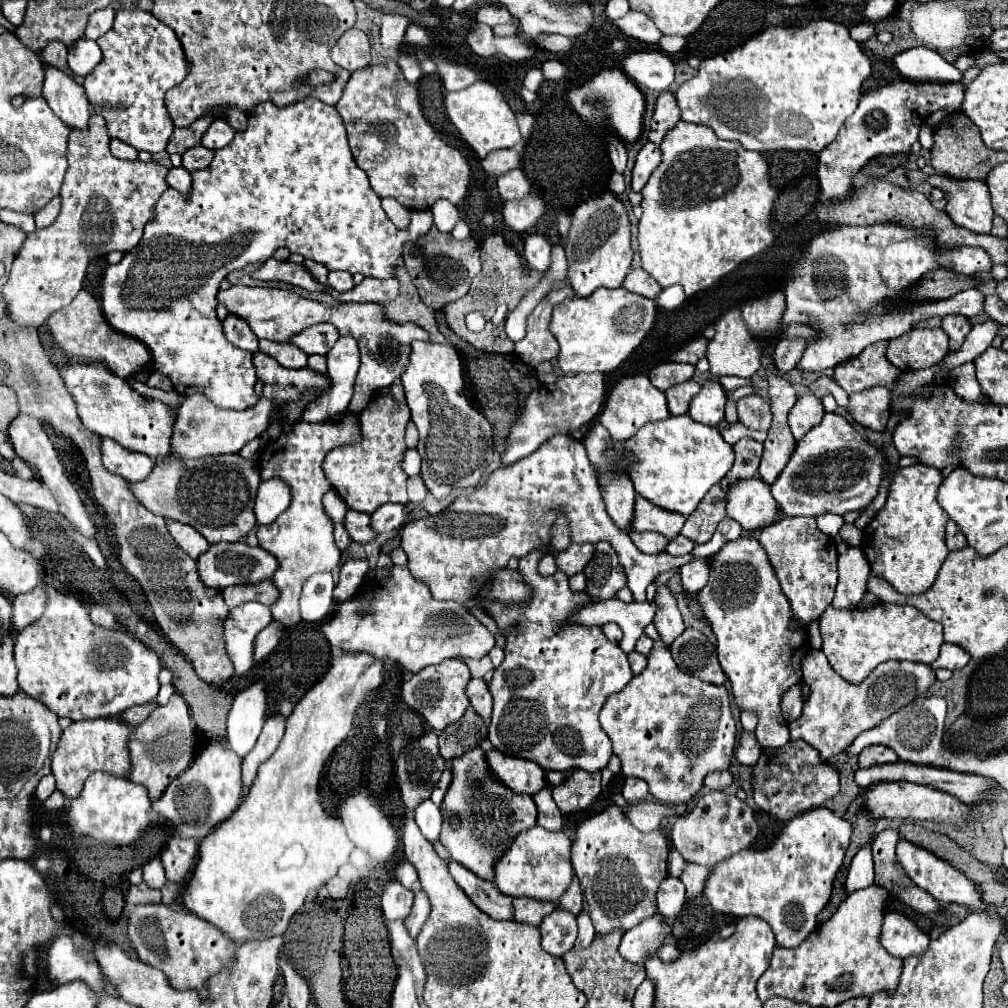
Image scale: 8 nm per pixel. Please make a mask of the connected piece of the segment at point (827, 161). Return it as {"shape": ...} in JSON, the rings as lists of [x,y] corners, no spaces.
{"shape":[[[899,78],[883,88],[865,94],[857,110],[845,120],[837,138],[823,148],[819,154],[819,182],[821,200],[823,198],[847,198],[851,194],[853,176],[875,156],[909,152],[919,132],[919,124],[927,120],[929,114],[945,110],[949,114],[959,112],[965,96],[965,86],[943,84],[943,82],[911,82]]]}

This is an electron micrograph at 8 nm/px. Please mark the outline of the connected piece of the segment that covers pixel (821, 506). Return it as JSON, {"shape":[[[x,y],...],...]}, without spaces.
{"shape":[[[831,412],[797,442],[789,464],[771,486],[771,494],[781,508],[781,516],[847,514],[863,510],[873,502],[883,476],[891,468],[883,450],[881,454],[871,450],[871,444],[859,436],[847,418]]]}

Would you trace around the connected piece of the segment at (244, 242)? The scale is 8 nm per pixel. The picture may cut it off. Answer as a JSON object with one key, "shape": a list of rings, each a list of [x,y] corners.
{"shape":[[[303,98],[301,102],[293,102],[293,104],[283,106],[283,108],[277,108],[273,102],[261,102],[259,106],[255,106],[255,110],[251,114],[247,114],[247,118],[249,118],[247,128],[241,130],[241,132],[235,132],[235,138],[229,146],[215,150],[215,158],[205,170],[191,172],[193,182],[191,182],[191,194],[189,196],[183,196],[175,188],[169,188],[169,190],[163,192],[163,196],[155,204],[153,218],[145,226],[145,234],[143,234],[139,246],[129,250],[119,264],[113,264],[113,266],[107,268],[105,278],[103,278],[103,286],[101,286],[101,308],[103,308],[105,320],[115,330],[119,330],[121,334],[127,334],[127,336],[143,342],[151,352],[151,358],[153,358],[152,372],[139,372],[135,376],[137,381],[146,382],[151,373],[159,372],[159,374],[165,374],[173,382],[173,388],[177,392],[183,392],[183,394],[203,392],[203,394],[207,394],[207,398],[211,398],[211,402],[215,406],[227,408],[227,410],[247,410],[259,400],[259,396],[255,394],[255,380],[257,378],[255,378],[255,366],[251,366],[251,352],[239,350],[237,346],[231,346],[225,340],[223,326],[221,326],[221,322],[215,314],[215,308],[217,308],[215,294],[219,292],[221,280],[229,272],[243,268],[249,262],[259,262],[259,260],[265,262],[267,258],[271,258],[271,254],[277,248],[285,246],[291,252],[301,254],[305,260],[313,260],[313,262],[323,264],[327,270],[347,270],[351,274],[363,274],[363,276],[369,276],[369,278],[383,278],[385,280],[385,278],[393,278],[397,274],[397,266],[401,266],[401,246],[403,246],[403,242],[409,242],[413,238],[427,234],[427,230],[433,224],[431,210],[413,210],[411,212],[411,224],[407,226],[407,230],[399,230],[399,228],[393,226],[393,222],[387,218],[387,214],[381,208],[381,198],[371,190],[367,174],[353,160],[353,154],[349,150],[347,136],[345,136],[345,126],[343,126],[343,120],[341,120],[335,106],[323,104],[317,98]]]}

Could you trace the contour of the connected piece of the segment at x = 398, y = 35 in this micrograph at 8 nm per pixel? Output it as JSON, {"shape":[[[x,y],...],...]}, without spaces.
{"shape":[[[385,14],[383,16],[383,24],[381,24],[381,44],[389,46],[387,50],[397,50],[397,46],[401,46],[403,36],[407,26],[411,24],[411,18],[403,16],[403,14]]]}

